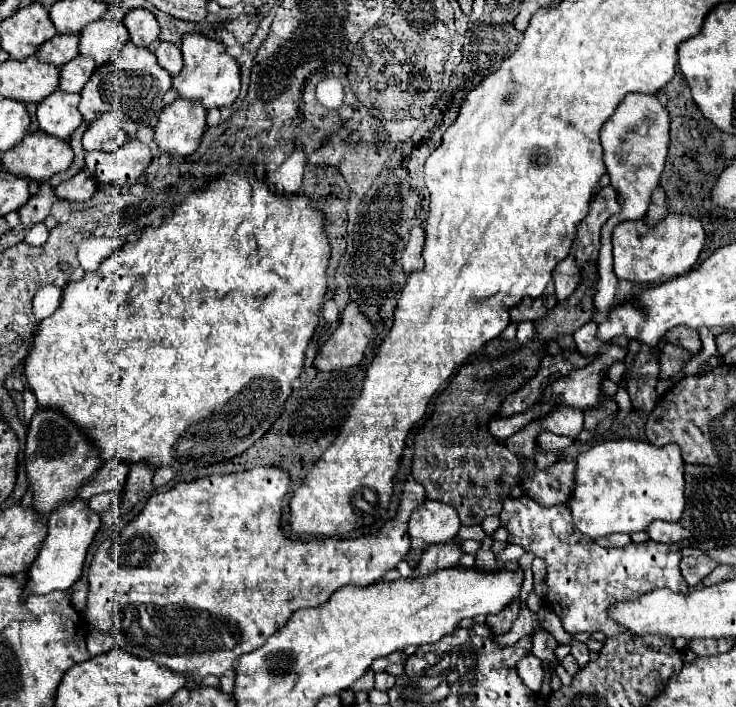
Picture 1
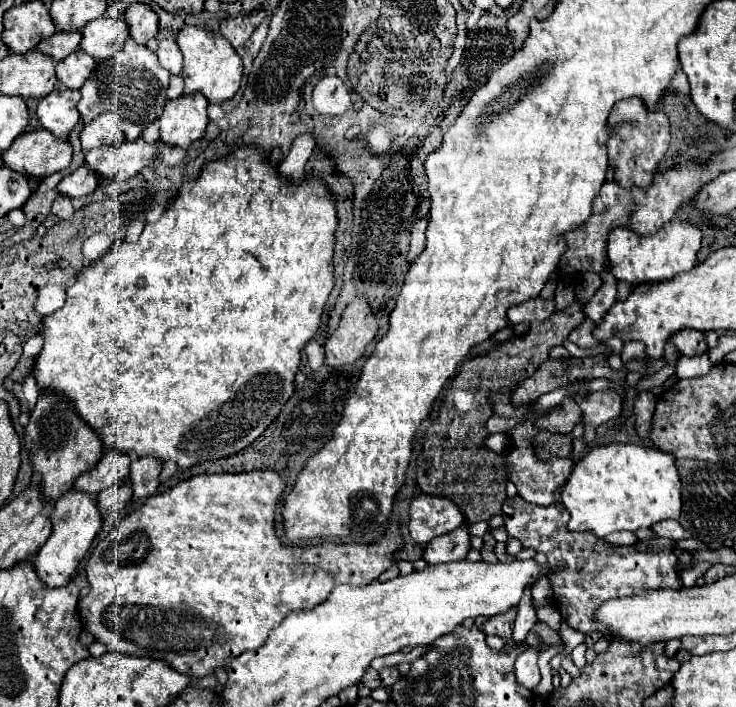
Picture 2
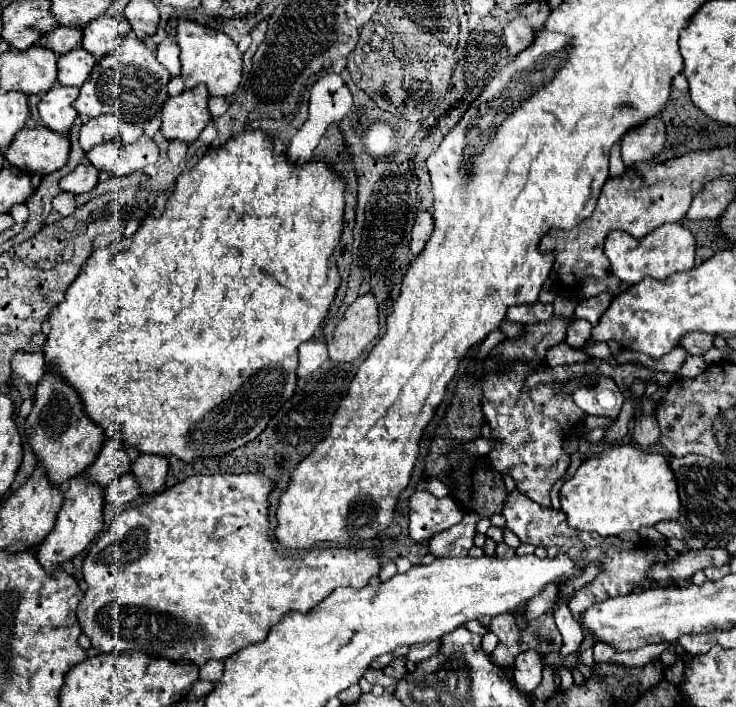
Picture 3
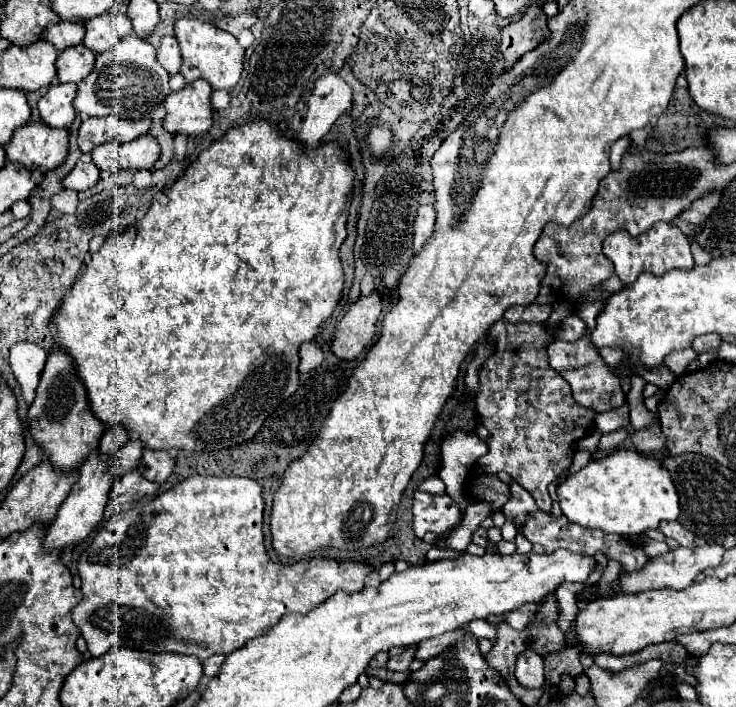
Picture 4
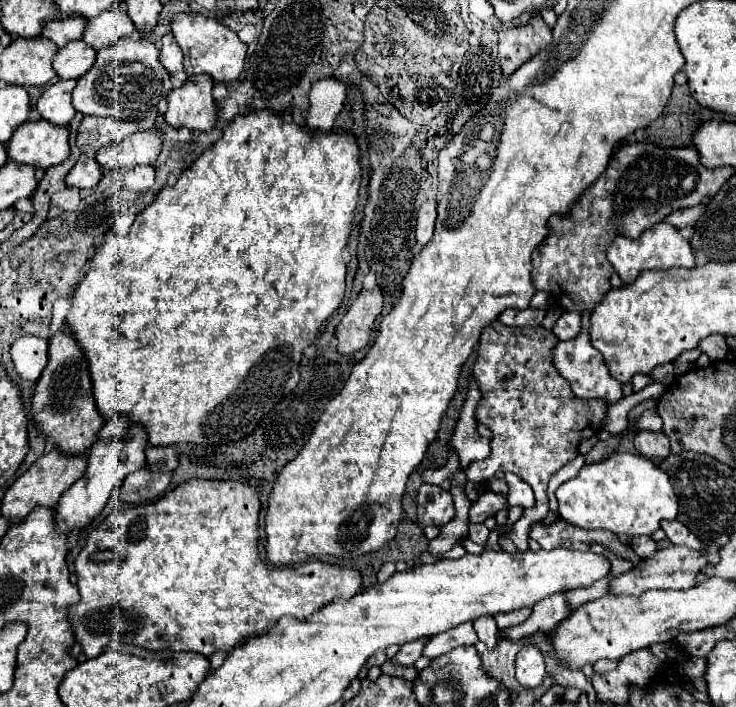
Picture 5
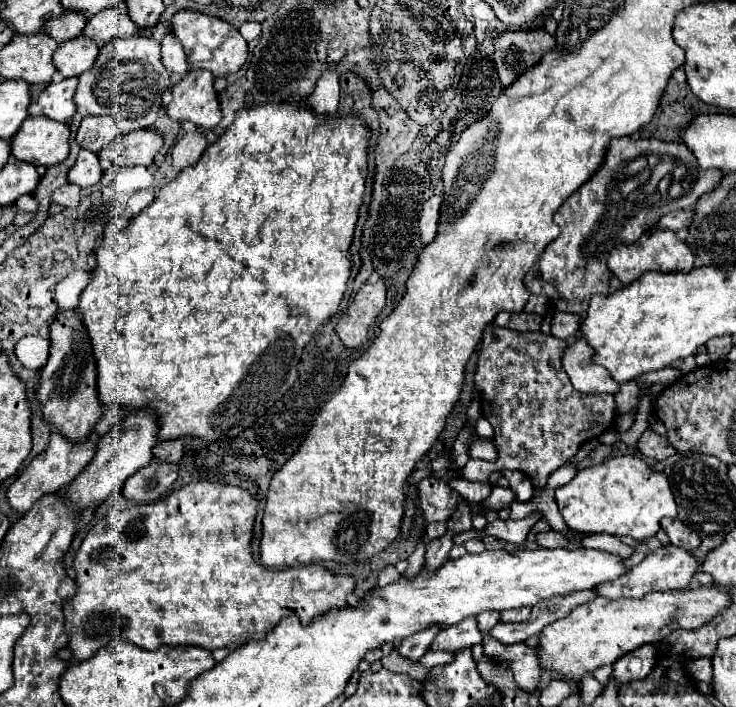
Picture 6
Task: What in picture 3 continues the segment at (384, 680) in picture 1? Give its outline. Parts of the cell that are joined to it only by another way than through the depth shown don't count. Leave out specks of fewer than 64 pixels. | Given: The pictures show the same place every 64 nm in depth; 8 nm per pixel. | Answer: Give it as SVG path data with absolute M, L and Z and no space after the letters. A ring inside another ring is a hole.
M400 656L400 658L396 658L390 666L386 666L386 668L384 668L384 674L386 674L386 676L390 676L390 678L400 680L400 678L406 674L406 666L404 666L404 664L406 664L406 660Z

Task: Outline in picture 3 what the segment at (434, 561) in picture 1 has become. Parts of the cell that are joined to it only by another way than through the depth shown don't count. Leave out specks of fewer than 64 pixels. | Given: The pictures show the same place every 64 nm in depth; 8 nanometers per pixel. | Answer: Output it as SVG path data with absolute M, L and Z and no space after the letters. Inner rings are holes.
M472 512L464 514L464 520L450 530L444 530L436 536L432 536L428 548L430 554L436 558L448 558L448 556L466 556L468 550L474 546L474 528L480 518Z

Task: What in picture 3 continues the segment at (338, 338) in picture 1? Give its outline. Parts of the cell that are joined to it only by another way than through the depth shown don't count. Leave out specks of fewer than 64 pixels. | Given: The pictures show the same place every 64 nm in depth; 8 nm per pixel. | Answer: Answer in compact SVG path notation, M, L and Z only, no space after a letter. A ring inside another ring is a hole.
M372 294L358 296L344 312L328 344L330 360L352 362L362 356L366 346L378 336L378 308Z

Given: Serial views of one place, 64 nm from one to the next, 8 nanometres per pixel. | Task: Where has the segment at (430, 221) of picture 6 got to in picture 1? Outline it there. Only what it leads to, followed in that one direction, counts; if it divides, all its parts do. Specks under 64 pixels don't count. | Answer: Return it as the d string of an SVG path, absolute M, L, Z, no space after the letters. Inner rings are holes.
M414 226L410 232L410 240L402 252L402 268L406 274L422 270L422 266L424 266L422 248L424 248L424 228Z

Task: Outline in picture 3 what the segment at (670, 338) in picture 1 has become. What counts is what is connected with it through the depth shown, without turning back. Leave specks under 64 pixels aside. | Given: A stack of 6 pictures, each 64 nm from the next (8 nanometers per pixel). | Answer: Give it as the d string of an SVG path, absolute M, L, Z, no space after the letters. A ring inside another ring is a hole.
M704 332L686 334L684 340L680 340L680 344L688 354L704 354L714 346L712 344L712 334L704 334Z

